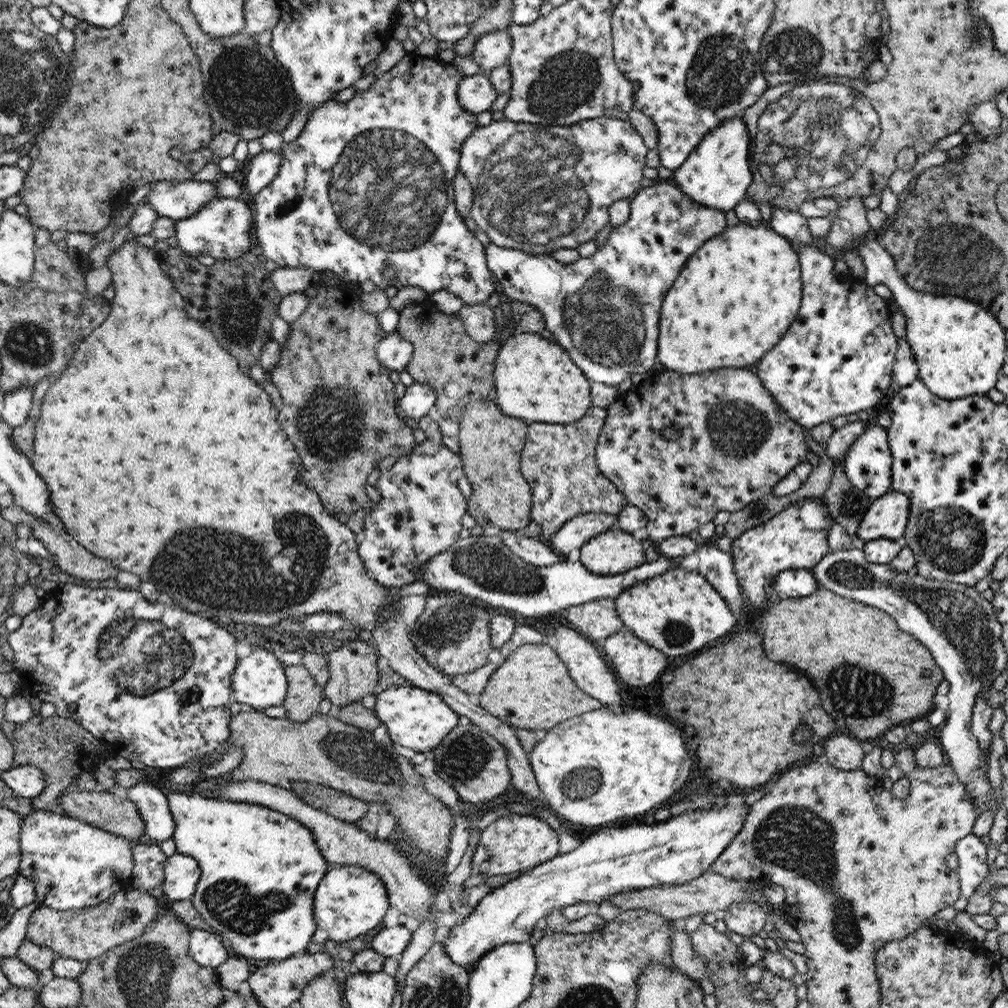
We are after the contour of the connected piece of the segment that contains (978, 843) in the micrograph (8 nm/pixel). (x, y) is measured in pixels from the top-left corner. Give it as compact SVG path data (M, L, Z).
M970 833L957 842L955 852L959 860L956 871L960 880L961 896L968 899L990 875L986 865L986 844L979 836Z

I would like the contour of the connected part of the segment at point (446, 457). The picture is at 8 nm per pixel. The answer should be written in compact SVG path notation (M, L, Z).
M426 439L417 443L412 452L398 456L396 463L384 471L377 482L381 499L374 503L365 518L365 538L358 546L360 558L372 577L384 586L401 587L419 580L421 570L432 557L450 549L458 542L462 516L466 514L466 498L458 489L458 479L465 476L462 461L456 453L439 441Z

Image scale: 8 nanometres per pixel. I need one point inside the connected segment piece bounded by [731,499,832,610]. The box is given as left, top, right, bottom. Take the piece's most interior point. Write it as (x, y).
(796, 538)

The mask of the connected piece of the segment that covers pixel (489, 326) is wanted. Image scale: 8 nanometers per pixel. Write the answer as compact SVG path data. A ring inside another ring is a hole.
M487 302L472 304L472 306L464 305L457 313L462 318L471 339L480 343L492 342L496 335L497 320L494 319L494 310Z

